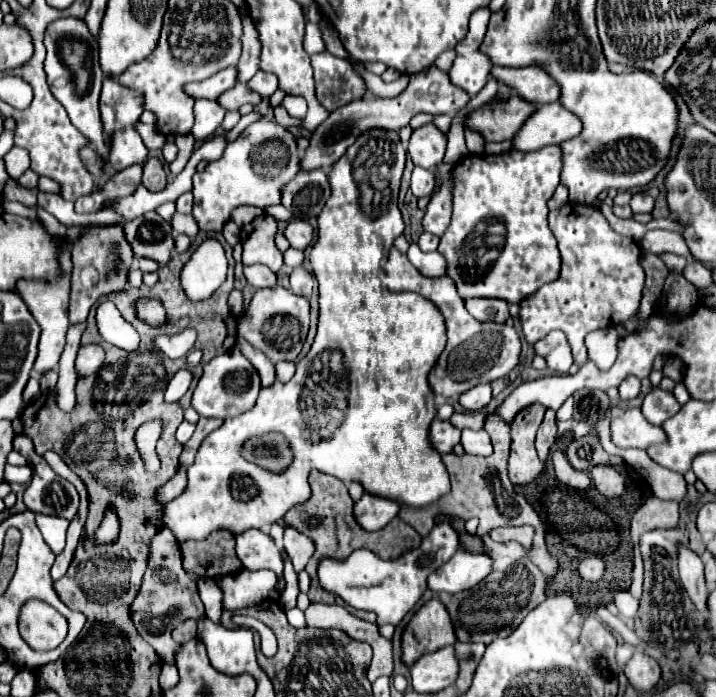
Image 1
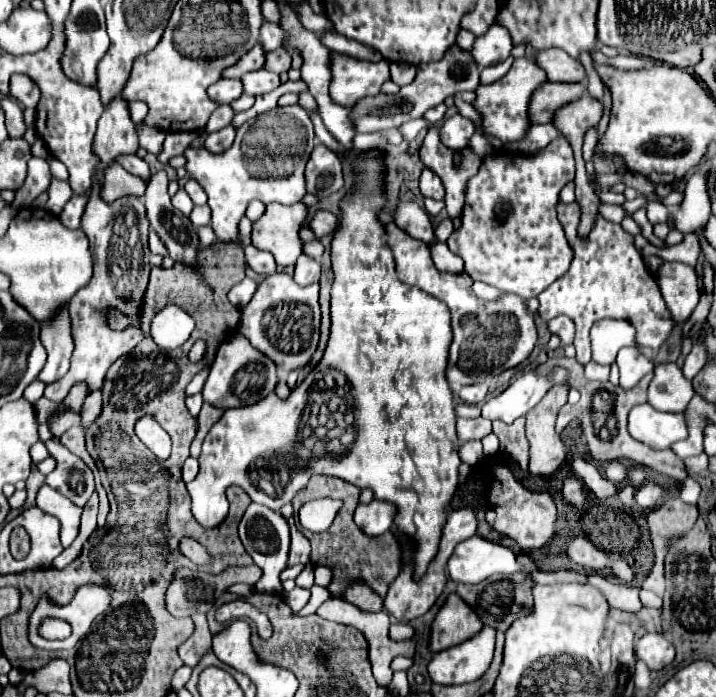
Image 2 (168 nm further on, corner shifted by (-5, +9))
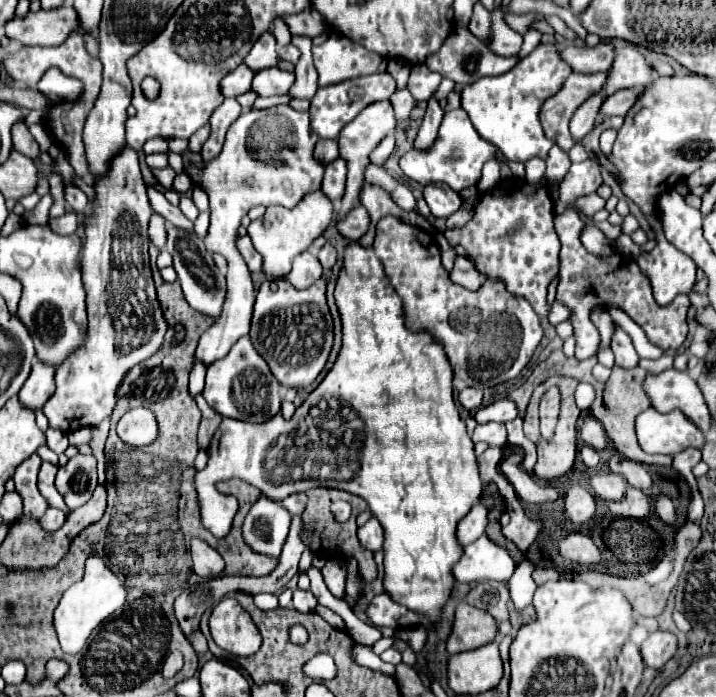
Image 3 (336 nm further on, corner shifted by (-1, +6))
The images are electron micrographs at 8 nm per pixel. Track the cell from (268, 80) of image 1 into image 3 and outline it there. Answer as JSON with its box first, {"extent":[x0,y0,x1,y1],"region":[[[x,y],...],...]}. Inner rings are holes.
{"extent":[279,43,301,65],"region":[[[289,43],[289,45],[285,45],[285,47],[279,47],[279,57],[283,57],[283,59],[287,59],[287,61],[291,61],[293,65],[299,61],[299,57],[301,57],[301,51],[293,45],[293,43]]]}

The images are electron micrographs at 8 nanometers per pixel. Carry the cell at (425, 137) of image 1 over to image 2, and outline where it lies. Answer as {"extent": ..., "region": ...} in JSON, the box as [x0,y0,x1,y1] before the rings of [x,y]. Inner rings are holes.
{"extent":[441,114,473,148],"region":[[[455,114],[441,126],[441,142],[449,148],[465,148],[473,132],[473,122],[469,122],[461,114]]]}

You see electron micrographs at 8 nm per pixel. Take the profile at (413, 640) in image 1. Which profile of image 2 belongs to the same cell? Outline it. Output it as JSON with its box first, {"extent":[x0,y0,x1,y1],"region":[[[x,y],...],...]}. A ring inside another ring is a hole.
{"extent":[429,592,483,652],"region":[[[451,592],[431,624],[429,652],[441,652],[445,648],[461,644],[481,628],[483,624],[477,614],[455,592]]]}

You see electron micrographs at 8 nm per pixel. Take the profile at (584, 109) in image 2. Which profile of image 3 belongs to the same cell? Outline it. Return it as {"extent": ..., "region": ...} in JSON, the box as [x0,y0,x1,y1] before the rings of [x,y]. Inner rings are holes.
{"extent":[601,89,641,115],"region":[[[621,89],[621,91],[615,91],[611,97],[605,99],[603,107],[601,107],[601,113],[603,115],[627,115],[629,109],[635,105],[635,101],[639,99],[641,95],[641,89]]]}

